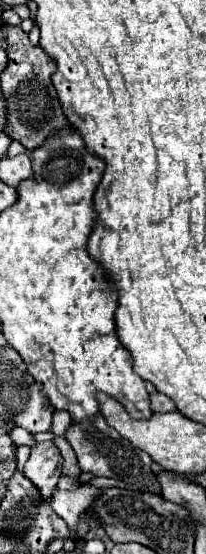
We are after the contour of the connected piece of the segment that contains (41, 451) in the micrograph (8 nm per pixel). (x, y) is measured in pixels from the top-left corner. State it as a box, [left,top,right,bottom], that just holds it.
[23,441,63,498]

